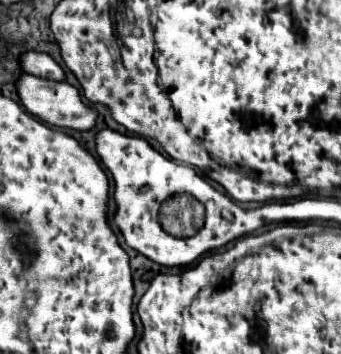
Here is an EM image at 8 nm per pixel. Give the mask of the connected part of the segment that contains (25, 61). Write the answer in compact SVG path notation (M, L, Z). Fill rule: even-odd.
M38 52L22 54L22 66L24 66L24 72L38 78L56 80L56 82L62 82L66 78L64 70L48 54L38 54Z

